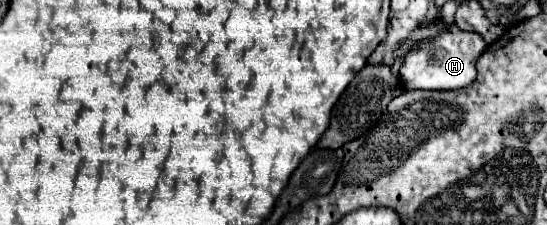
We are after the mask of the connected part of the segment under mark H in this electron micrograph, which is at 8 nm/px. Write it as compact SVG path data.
M443 32L437 38L423 42L419 48L413 48L405 54L405 60L399 68L399 78L403 88L415 90L459 90L469 86L475 80L475 62L485 50L485 42L475 32Z

